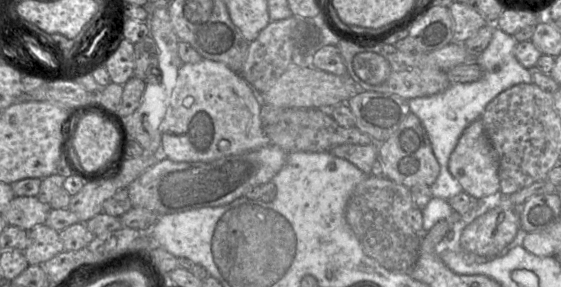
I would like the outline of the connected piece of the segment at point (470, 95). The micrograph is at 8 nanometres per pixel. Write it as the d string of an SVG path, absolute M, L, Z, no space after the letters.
M495 25L490 43L475 59L483 70L483 76L479 80L470 83L452 83L441 93L408 100L409 111L421 120L440 166L438 177L430 186L433 198L448 200L463 191L460 183L449 172L448 161L465 128L474 120L481 118L488 103L501 92L520 83L532 83L530 70L515 57L516 44L513 35L505 33Z

